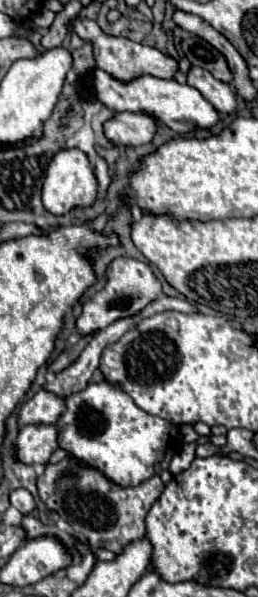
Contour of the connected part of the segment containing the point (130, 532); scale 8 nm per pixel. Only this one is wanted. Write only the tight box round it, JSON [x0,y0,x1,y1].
[37,457,163,553]

